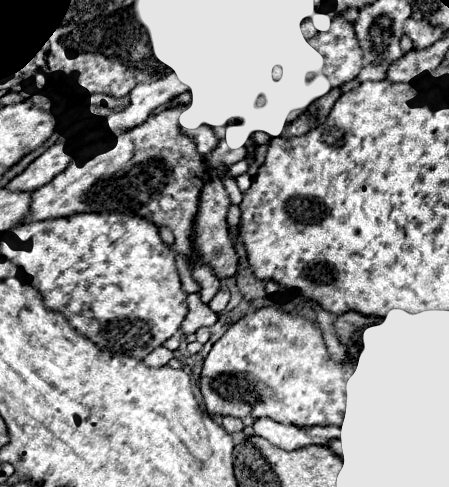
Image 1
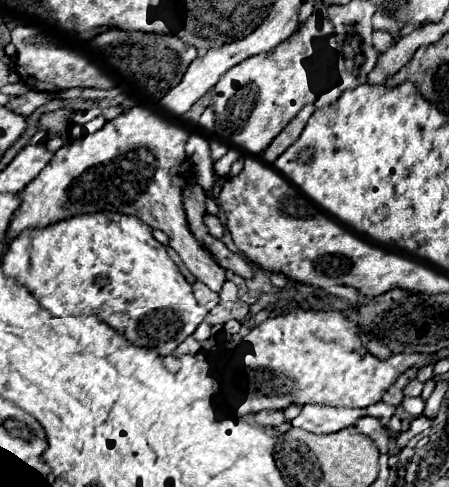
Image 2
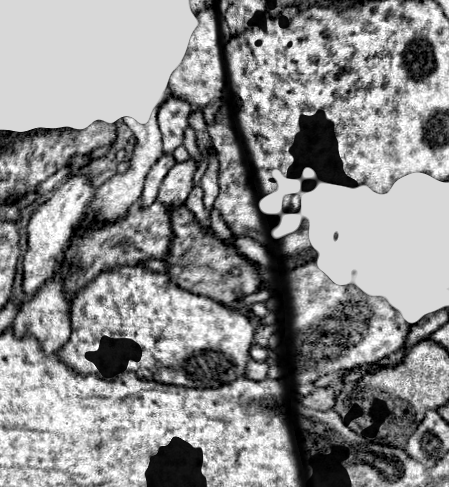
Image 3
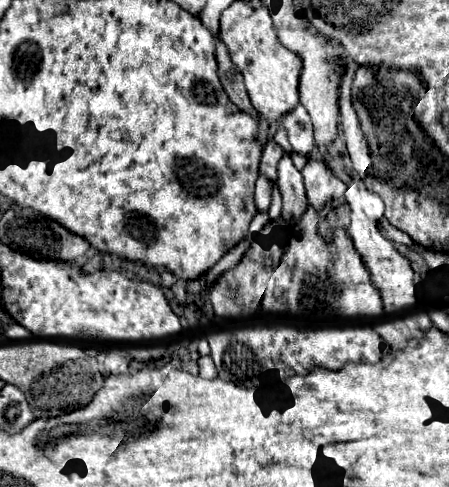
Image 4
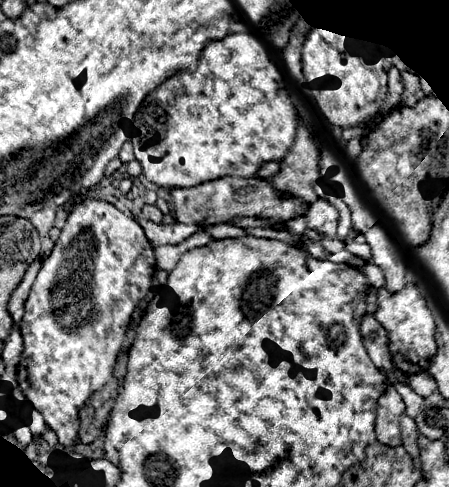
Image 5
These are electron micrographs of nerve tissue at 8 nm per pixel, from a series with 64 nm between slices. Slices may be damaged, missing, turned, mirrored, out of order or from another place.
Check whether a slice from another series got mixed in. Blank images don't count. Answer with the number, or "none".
none

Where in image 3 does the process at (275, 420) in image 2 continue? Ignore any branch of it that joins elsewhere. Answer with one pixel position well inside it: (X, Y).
(323, 399)

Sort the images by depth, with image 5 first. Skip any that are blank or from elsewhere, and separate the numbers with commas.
5, 3, 4, 1, 2

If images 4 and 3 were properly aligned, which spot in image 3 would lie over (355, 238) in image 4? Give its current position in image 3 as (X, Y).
(90, 193)

